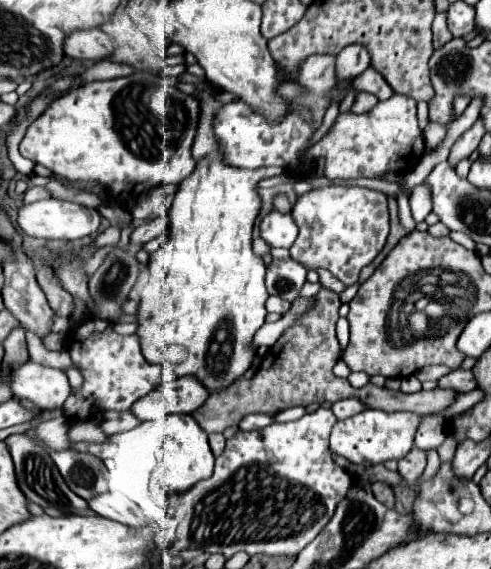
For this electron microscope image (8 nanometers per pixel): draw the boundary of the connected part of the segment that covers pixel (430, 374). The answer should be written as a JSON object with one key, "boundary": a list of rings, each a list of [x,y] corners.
{"boundary":[[[426,366],[426,368],[422,368],[422,370],[418,370],[418,380],[420,382],[424,382],[424,380],[438,380],[440,376],[444,376],[444,374],[448,374],[450,370],[446,368],[446,366]]]}

